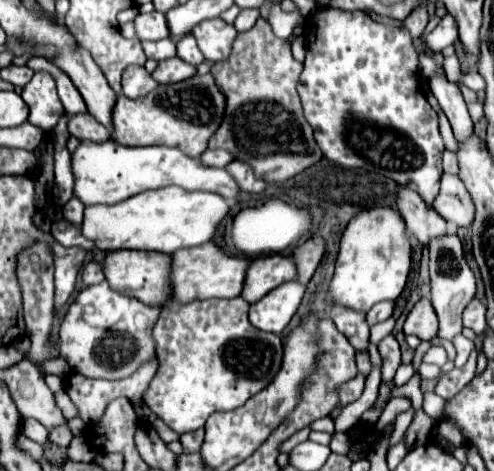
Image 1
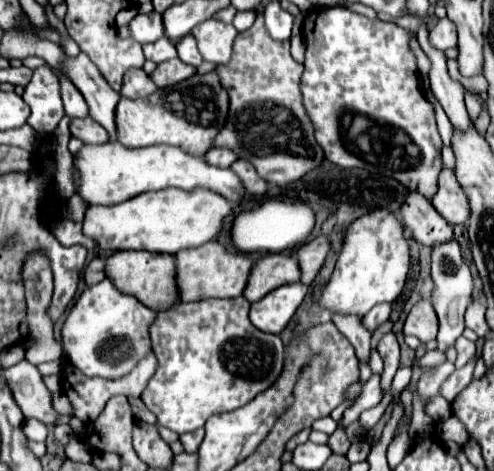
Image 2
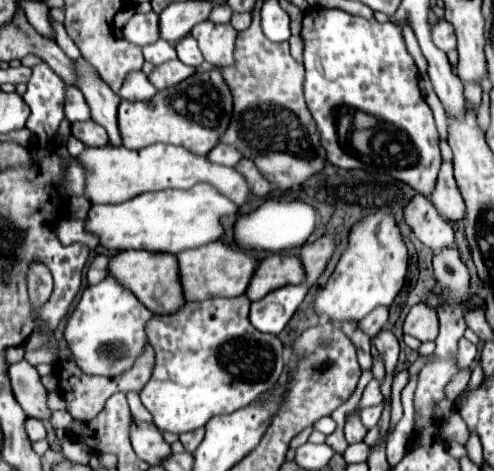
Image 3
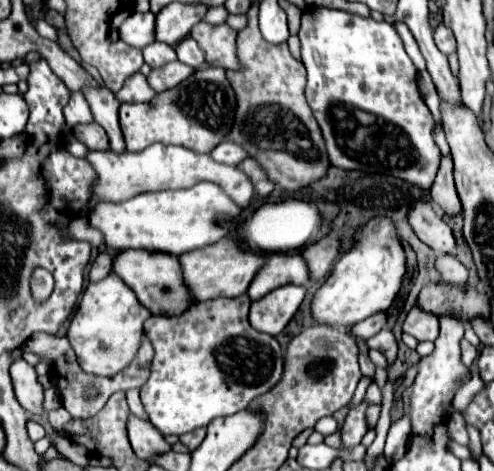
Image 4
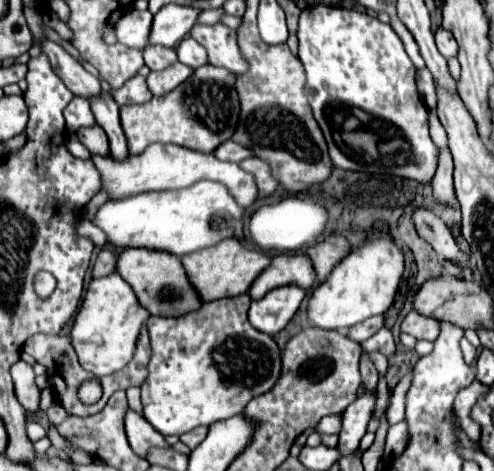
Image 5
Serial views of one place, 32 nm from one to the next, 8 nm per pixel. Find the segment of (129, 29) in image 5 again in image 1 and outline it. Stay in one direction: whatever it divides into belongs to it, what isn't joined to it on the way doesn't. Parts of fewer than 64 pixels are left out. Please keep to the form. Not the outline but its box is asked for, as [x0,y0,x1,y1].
[134,12,168,40]

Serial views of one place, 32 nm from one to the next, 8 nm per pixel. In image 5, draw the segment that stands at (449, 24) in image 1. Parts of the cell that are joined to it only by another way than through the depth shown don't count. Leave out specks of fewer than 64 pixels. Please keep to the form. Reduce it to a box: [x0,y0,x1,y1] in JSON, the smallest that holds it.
[436,28,458,60]

